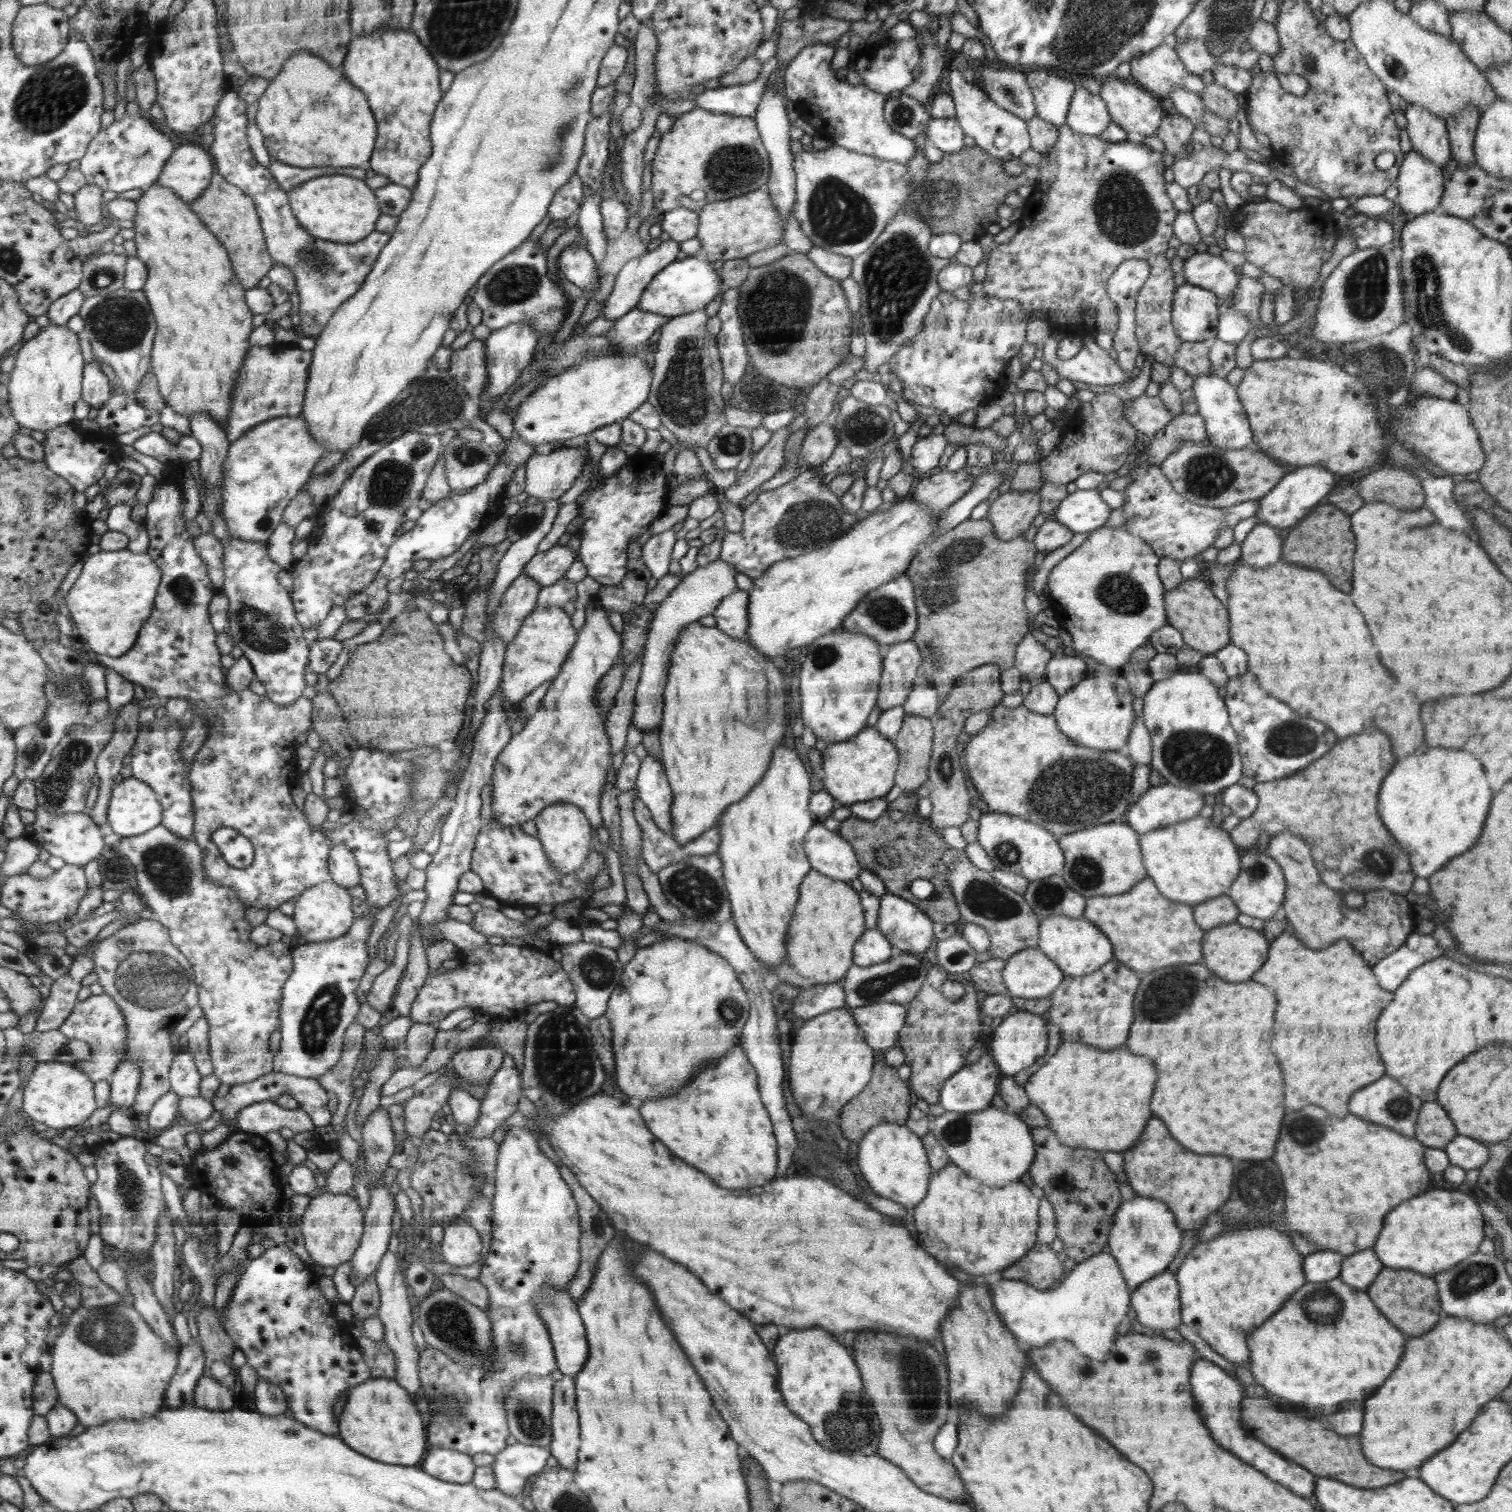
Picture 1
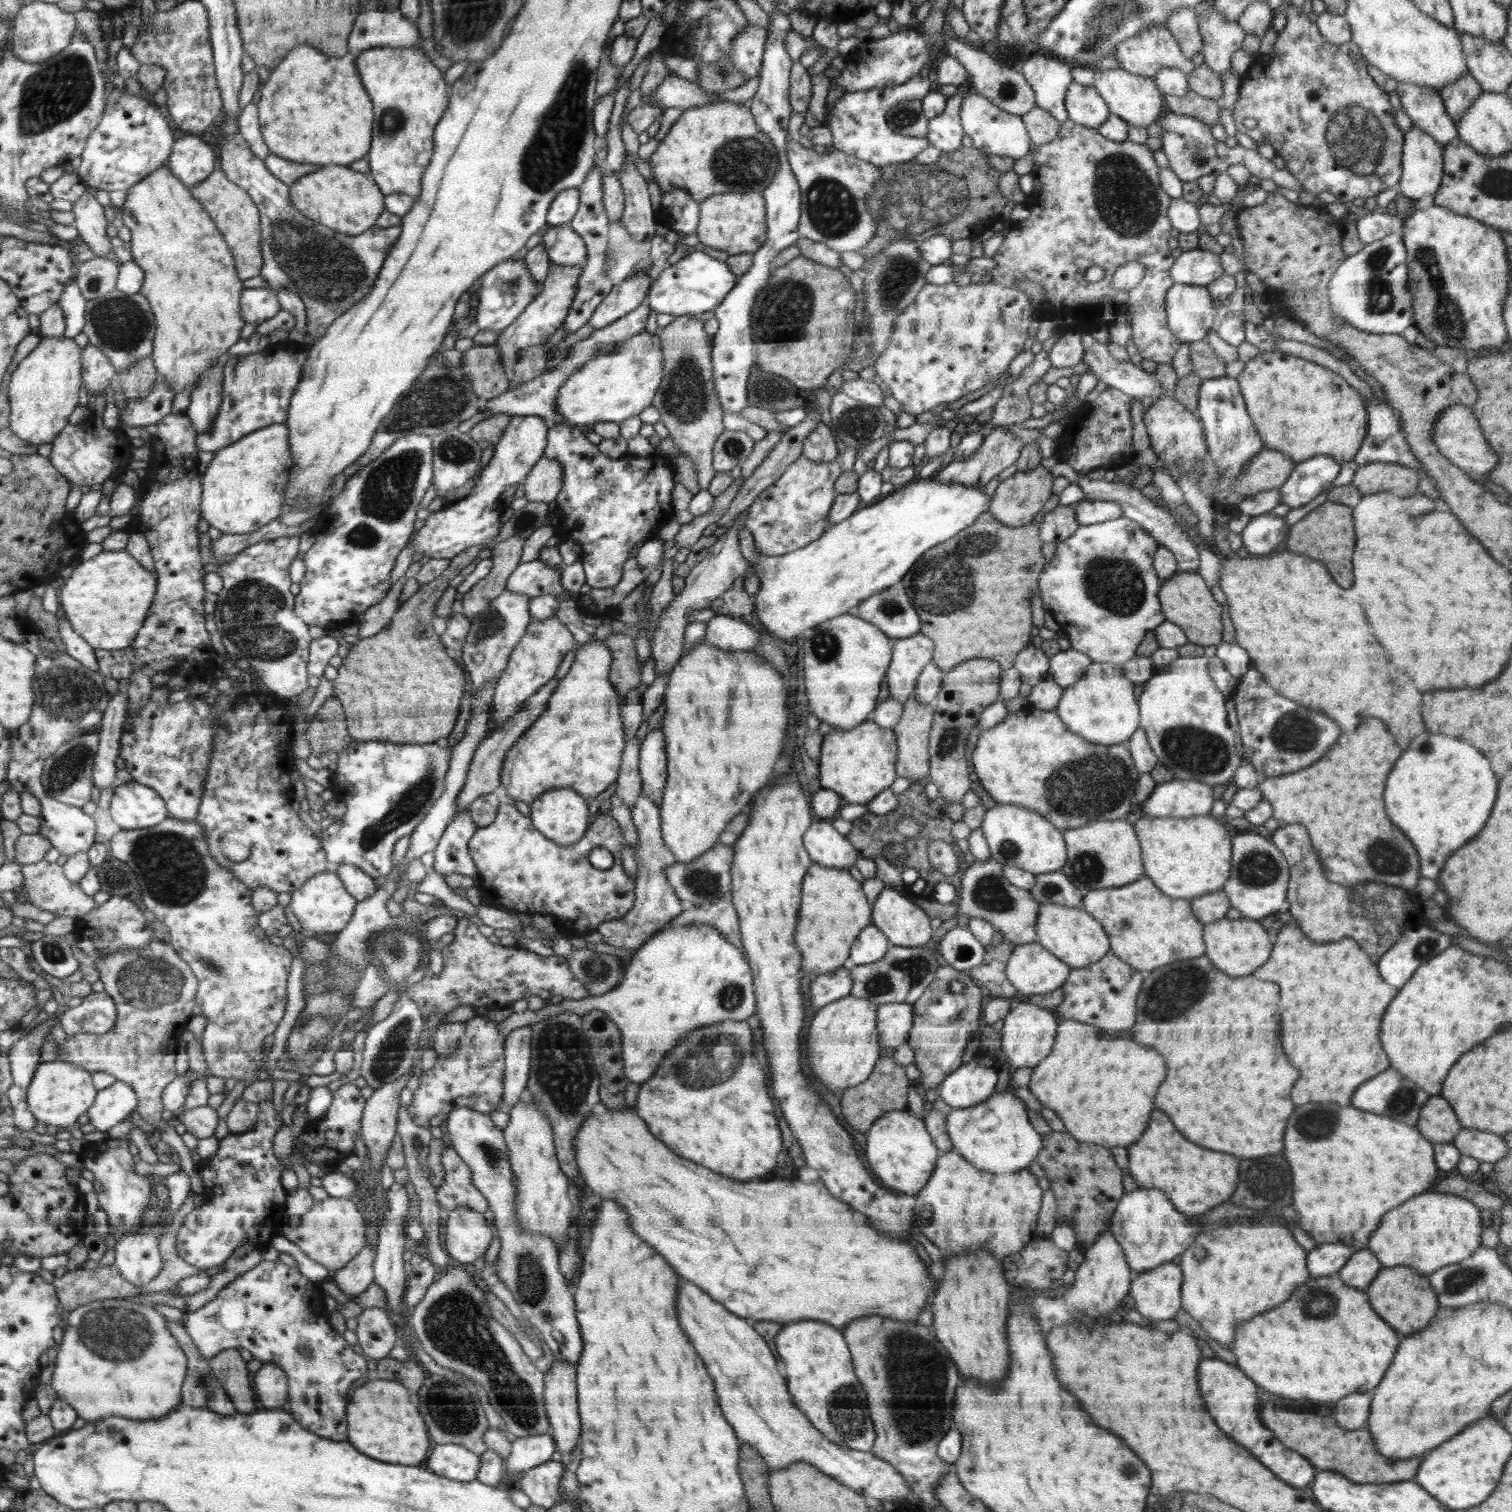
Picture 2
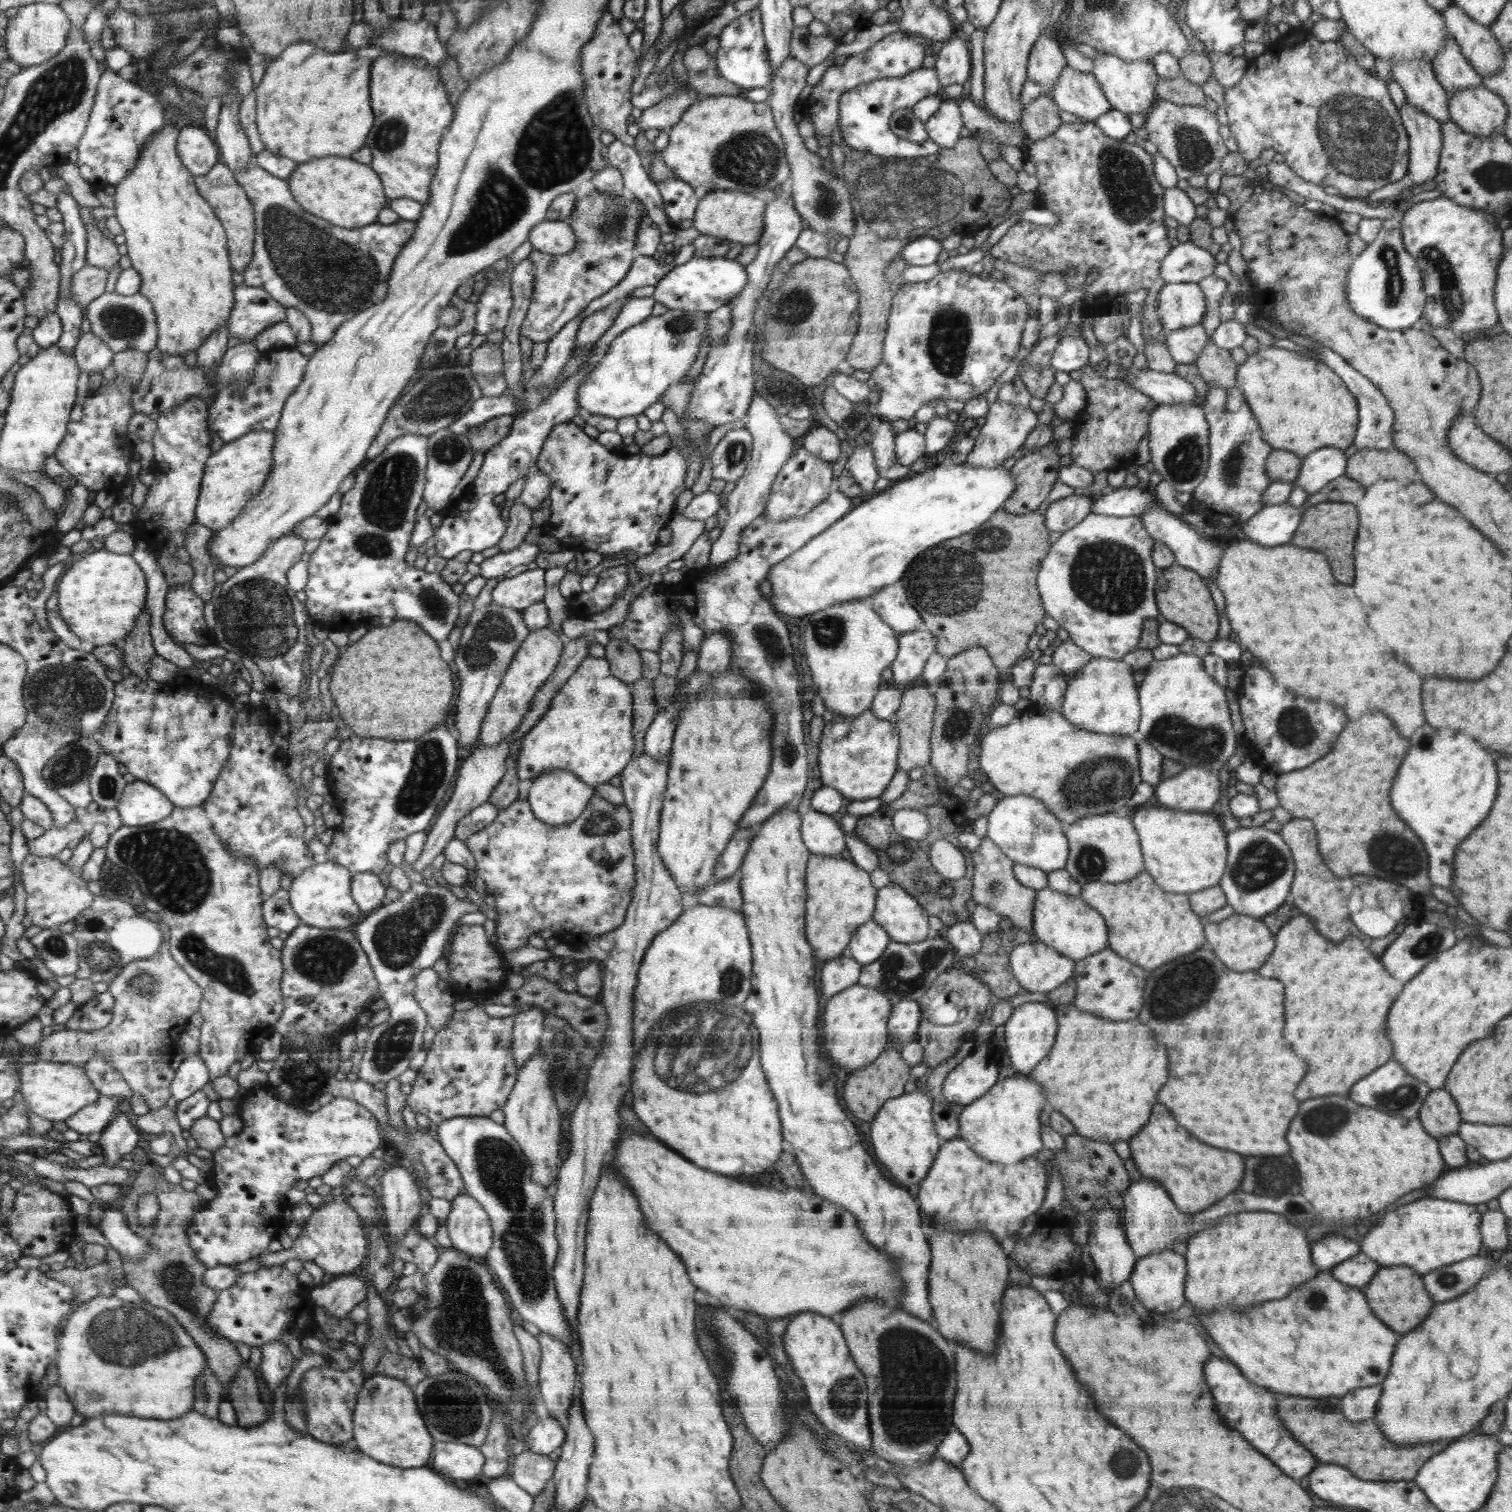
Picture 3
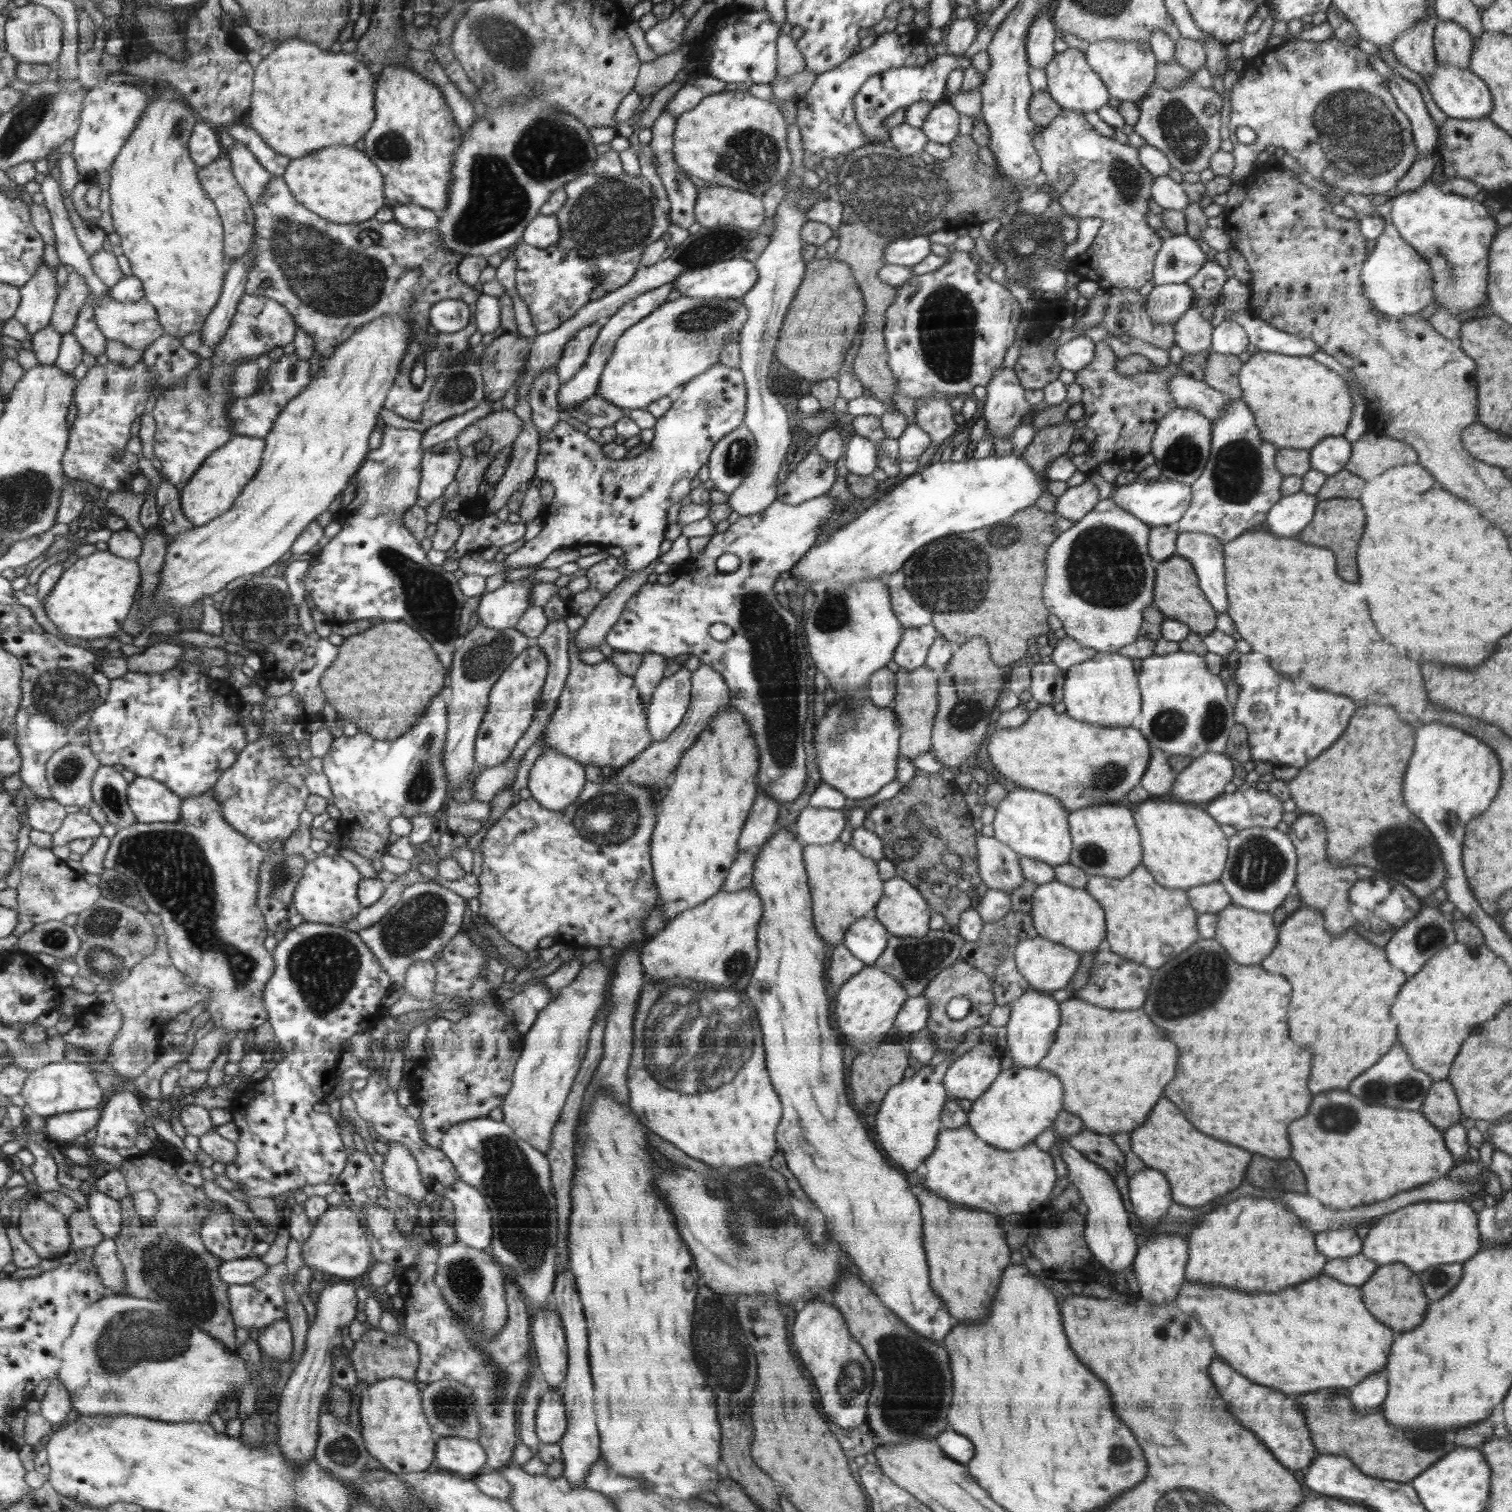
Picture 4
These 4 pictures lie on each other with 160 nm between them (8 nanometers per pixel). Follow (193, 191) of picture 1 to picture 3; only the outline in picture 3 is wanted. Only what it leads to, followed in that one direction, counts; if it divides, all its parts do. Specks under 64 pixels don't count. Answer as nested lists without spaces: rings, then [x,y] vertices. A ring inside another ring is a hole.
[[[183,128],[177,150],[194,178],[204,176],[218,162],[218,148],[203,128]]]

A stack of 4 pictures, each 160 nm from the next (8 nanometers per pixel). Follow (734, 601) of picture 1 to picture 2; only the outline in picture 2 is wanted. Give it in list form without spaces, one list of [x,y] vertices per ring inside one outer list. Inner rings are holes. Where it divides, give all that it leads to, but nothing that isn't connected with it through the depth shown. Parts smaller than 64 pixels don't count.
[[[718,615],[708,620],[704,642],[725,651],[753,650],[759,646],[760,635],[750,624]]]

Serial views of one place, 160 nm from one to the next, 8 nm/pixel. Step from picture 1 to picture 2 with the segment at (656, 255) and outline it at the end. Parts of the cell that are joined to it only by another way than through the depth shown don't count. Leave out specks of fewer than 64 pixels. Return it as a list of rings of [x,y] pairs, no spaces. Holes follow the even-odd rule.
[[[648,273],[628,275],[620,284],[612,287],[604,300],[595,308],[593,315],[588,319],[588,324],[595,330],[601,329],[616,319],[626,316],[643,303],[651,285]]]

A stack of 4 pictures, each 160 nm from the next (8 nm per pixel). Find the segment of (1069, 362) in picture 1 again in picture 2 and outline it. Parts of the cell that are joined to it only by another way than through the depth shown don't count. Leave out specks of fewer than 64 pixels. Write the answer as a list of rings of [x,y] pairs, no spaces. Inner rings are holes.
[[[1086,337],[1086,349],[1081,362],[1087,366],[1087,372],[1094,374],[1100,382],[1110,388],[1121,390],[1130,397],[1151,397],[1154,400],[1164,397],[1162,387],[1154,373],[1142,370],[1132,361],[1116,360],[1107,349],[1107,345]]]

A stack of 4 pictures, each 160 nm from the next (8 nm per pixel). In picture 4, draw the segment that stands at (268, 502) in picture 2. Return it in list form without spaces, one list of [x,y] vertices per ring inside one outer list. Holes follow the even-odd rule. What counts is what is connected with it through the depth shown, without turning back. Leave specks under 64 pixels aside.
[[[237,435],[226,445],[212,453],[208,460],[193,474],[180,491],[181,509],[184,516],[195,526],[205,525],[220,517],[241,496],[242,489],[260,471],[265,452],[265,438]]]

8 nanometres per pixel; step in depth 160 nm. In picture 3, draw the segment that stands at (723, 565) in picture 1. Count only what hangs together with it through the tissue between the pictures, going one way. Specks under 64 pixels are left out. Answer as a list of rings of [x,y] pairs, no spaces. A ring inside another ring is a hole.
[[[757,393],[753,395],[753,403],[744,417],[746,428],[754,435],[753,460],[749,462],[749,468],[738,480],[736,487],[727,495],[728,519],[721,527],[720,536],[712,541],[707,568],[717,568],[737,557],[741,532],[765,512],[773,482],[792,456],[794,438],[786,432],[778,416],[769,400]]]

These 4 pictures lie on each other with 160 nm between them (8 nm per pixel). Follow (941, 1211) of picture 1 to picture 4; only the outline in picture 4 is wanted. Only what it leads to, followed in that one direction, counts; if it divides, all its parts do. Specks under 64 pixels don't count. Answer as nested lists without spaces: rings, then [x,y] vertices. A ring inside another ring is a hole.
[[[965,1124],[958,1128],[942,1129],[937,1148],[924,1161],[926,1164],[925,1188],[938,1190],[942,1198],[970,1206],[972,1210],[990,1210],[990,1214],[1010,1216],[1016,1212],[1028,1214],[1035,1208],[1046,1207],[1056,1185],[1061,1181],[1054,1169],[1050,1153],[1030,1143],[1016,1150],[990,1146],[978,1138],[972,1127]]]

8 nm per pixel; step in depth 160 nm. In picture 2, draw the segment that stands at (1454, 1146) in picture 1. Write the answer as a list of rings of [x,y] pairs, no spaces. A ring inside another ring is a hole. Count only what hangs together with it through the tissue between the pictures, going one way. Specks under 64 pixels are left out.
[[[1463,1128],[1454,1138],[1453,1145],[1464,1156],[1481,1162],[1495,1163],[1506,1156],[1508,1147],[1503,1136],[1490,1131]]]

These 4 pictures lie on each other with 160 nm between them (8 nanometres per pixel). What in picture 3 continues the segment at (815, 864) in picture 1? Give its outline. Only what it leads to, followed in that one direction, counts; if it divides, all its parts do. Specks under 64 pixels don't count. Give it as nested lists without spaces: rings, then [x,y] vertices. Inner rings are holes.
[[[810,809],[802,817],[802,834],[810,852],[840,857],[846,850],[845,832],[831,815]]]

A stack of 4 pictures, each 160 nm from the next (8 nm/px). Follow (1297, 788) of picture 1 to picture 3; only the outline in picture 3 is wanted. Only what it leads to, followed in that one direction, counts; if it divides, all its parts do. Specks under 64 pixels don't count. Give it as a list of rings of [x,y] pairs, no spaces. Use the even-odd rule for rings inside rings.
[[[1368,712],[1356,722],[1350,722],[1346,730],[1334,744],[1334,752],[1320,758],[1318,762],[1289,773],[1277,775],[1275,785],[1280,808],[1284,808],[1293,818],[1310,818],[1318,830],[1318,848],[1326,867],[1340,878],[1362,874],[1370,878],[1385,879],[1406,886],[1416,894],[1429,893],[1434,886],[1429,879],[1429,856],[1423,842],[1410,830],[1390,808],[1390,786],[1392,776],[1396,776],[1398,766],[1410,750],[1410,742],[1398,736],[1391,718],[1383,712]]]

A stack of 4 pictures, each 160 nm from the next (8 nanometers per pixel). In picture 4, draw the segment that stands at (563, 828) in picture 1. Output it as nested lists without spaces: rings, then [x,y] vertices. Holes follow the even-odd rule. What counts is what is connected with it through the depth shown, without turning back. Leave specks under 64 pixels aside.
[[[549,749],[540,755],[529,773],[528,790],[531,797],[537,799],[548,810],[560,811],[568,808],[581,796],[582,789],[587,784],[585,765],[560,750]]]

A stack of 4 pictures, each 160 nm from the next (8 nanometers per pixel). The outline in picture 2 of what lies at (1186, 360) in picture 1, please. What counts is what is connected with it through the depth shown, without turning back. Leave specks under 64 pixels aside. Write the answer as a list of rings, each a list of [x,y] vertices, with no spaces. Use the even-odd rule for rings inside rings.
[[[1206,341],[1191,342],[1189,355],[1193,374],[1197,374],[1203,380],[1226,376],[1228,360],[1219,358]]]

